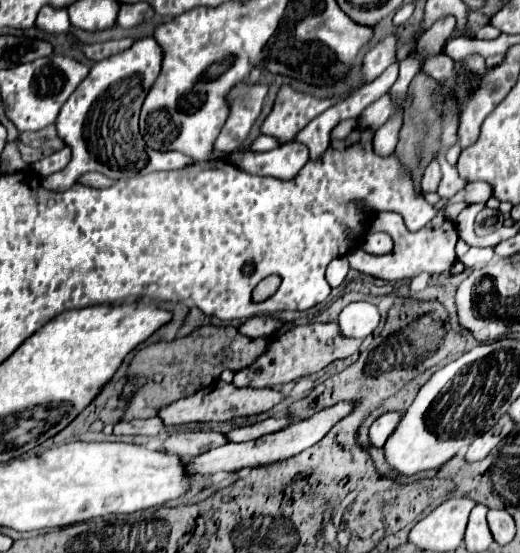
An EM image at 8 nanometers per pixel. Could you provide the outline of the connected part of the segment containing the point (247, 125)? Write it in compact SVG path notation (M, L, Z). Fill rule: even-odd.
M242 83L240 87L232 89L230 115L216 139L216 151L234 153L236 149L242 147L252 125L262 113L266 93L268 93L266 85L250 85L250 83Z

